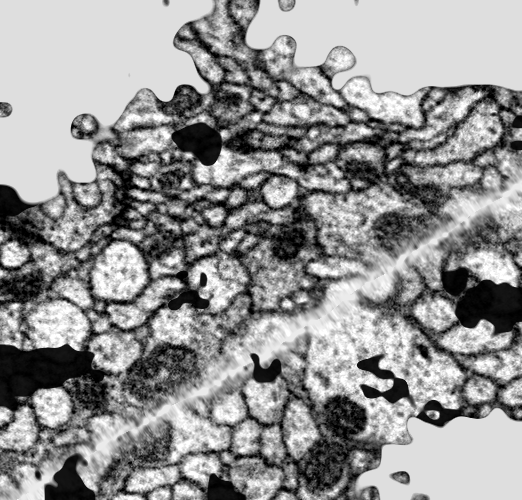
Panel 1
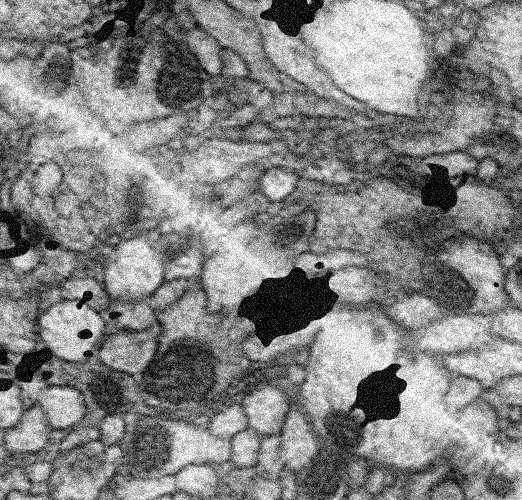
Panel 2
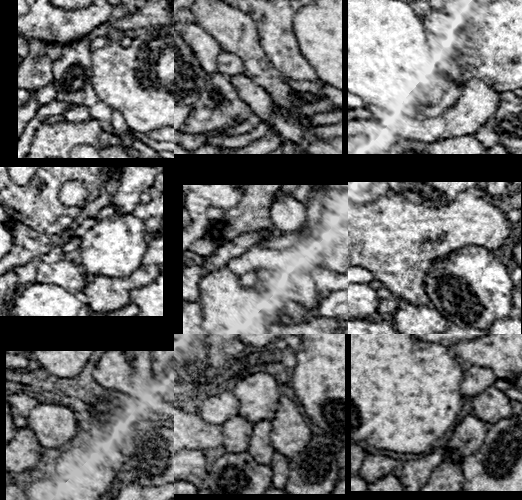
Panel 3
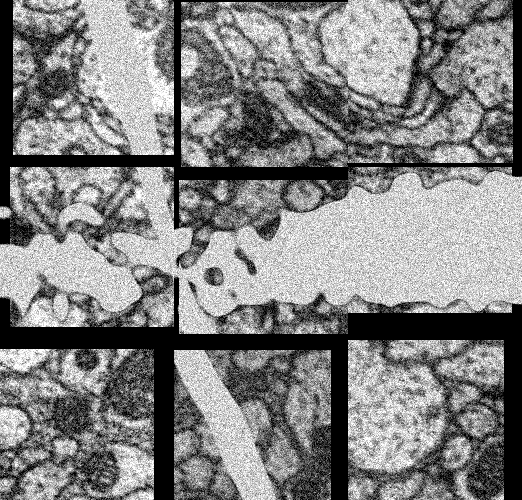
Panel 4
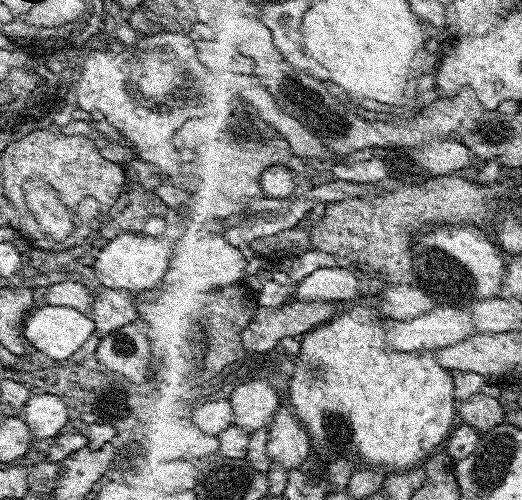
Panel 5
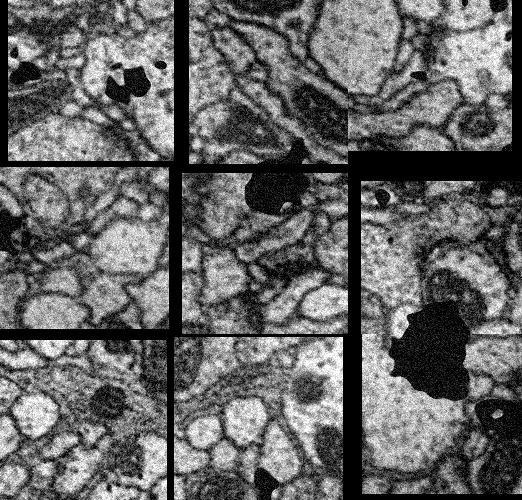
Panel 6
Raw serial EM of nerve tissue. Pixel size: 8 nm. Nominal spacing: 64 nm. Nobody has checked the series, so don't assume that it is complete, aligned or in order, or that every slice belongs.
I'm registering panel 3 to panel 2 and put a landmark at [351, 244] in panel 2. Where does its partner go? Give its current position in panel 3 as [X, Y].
[361, 258]

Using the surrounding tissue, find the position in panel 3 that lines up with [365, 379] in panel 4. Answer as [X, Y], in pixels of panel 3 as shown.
[382, 361]

